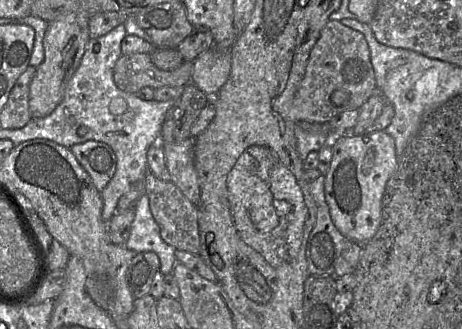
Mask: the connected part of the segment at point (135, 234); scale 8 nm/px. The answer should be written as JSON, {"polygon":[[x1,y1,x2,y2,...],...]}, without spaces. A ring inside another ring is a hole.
{"polygon":[[146,194,139,199,134,211,135,218,125,247,138,253,155,252,160,258,160,271,164,275,171,274,178,262,175,256,177,249,161,237,159,225,152,215]]}

